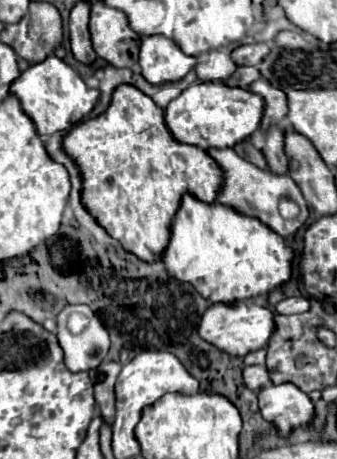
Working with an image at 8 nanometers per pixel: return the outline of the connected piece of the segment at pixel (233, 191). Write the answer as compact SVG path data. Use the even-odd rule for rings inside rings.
M206 149L206 153L210 157L214 157L218 167L222 169L222 193L218 193L218 203L230 205L244 215L260 219L266 227L270 227L280 237L294 235L304 225L304 221L308 219L308 203L304 201L298 185L288 175L274 175L270 171L264 171L264 169L248 163L246 159L238 157L234 149ZM282 197L292 199L300 207L300 213L296 219L284 219L280 215L278 203Z

